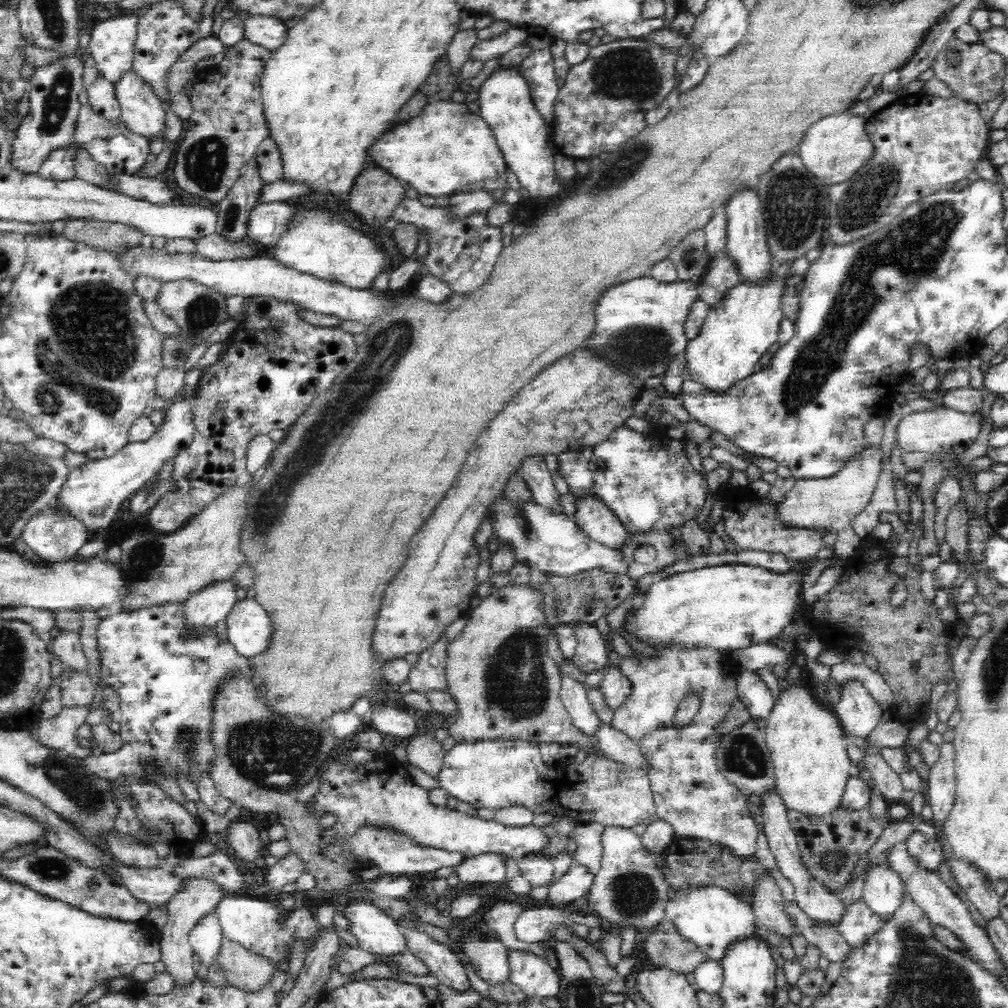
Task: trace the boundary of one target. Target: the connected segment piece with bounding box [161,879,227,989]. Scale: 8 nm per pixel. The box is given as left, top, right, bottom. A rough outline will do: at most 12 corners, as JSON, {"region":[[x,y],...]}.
{"region":[[188,879],[166,904],[161,960],[178,989],[197,965],[188,934],[226,893]]}

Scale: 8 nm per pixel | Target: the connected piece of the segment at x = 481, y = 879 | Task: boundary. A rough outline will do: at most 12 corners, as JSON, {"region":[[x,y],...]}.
{"region":[[504,855],[466,858],[455,872],[462,887],[506,880]]}

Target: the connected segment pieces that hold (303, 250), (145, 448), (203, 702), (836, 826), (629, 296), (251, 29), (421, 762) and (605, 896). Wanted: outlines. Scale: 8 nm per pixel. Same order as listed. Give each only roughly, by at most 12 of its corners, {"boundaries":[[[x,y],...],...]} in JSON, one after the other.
{"boundaries":[[[309,209],[270,251],[358,290],[390,269],[371,236]],[[175,399],[146,442],[70,469],[50,503],[88,531],[194,440]],[[181,604],[102,618],[101,677],[119,696],[114,781],[151,758],[190,781],[214,756],[216,684],[249,660]],[[867,808],[826,819],[792,810],[800,859],[831,893],[848,884],[882,825]],[[695,281],[608,288],[583,348],[634,379],[687,347]],[[243,17],[244,39],[276,52],[287,28],[274,17]],[[434,731],[406,746],[407,762],[439,782],[444,749]],[[605,827],[586,913],[603,932],[653,930],[673,892],[662,855]]]}

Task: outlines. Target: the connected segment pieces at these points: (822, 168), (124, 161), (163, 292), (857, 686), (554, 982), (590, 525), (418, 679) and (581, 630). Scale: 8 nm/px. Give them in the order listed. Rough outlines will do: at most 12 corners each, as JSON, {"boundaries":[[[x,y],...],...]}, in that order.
{"boundaries":[[[830,114],[800,144],[803,165],[828,186],[850,180],[875,146],[867,120]],[[81,106],[74,143],[112,175],[137,175],[149,139]],[[189,280],[162,283],[155,301],[162,364],[184,370],[190,350],[229,319],[226,297]],[[856,679],[830,709],[848,739],[867,738],[883,715]],[[507,952],[508,979],[528,997],[561,998],[561,978],[532,952]],[[574,494],[572,518],[590,539],[620,549],[629,533],[601,498]],[[438,639],[411,666],[411,690],[446,692],[449,642]],[[576,623],[571,659],[585,675],[611,667],[597,627]]]}

